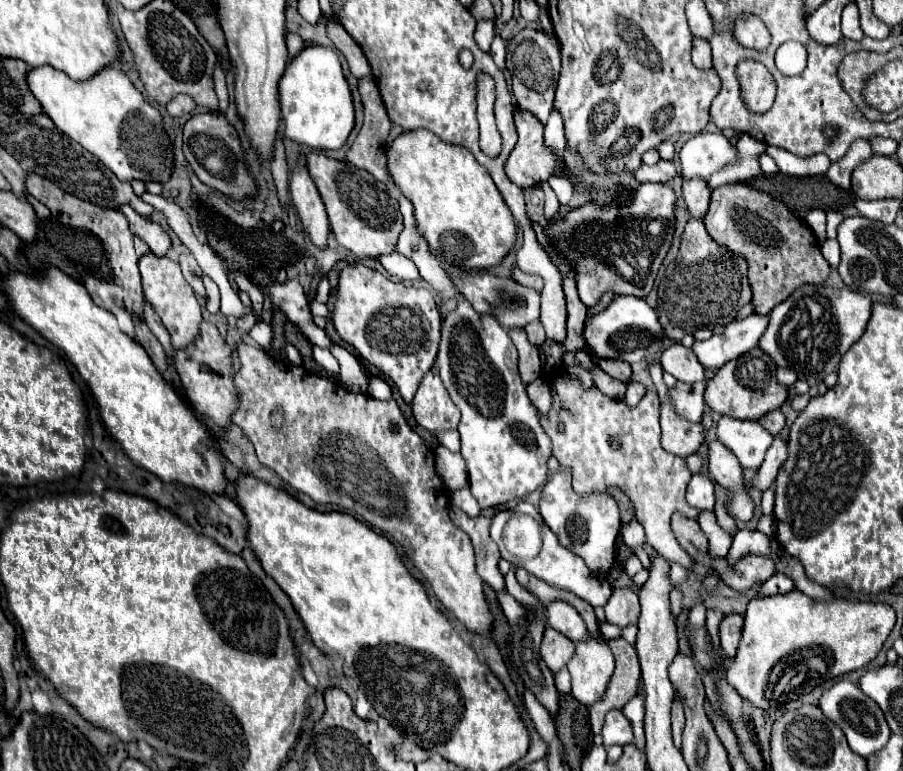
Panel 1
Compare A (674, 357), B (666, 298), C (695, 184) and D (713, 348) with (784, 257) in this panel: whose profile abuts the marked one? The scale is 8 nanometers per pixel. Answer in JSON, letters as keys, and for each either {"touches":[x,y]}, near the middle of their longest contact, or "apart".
{"A":"apart","B":{"touches":[733,252]},"C":{"touches":[707,205]},"D":{"touches":[761,313]}}

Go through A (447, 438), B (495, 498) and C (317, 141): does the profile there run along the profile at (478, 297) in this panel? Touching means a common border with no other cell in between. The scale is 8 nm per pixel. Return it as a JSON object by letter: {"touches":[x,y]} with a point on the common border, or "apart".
{"A":"apart","B":{"touches":[482,314]},"C":"apart"}

